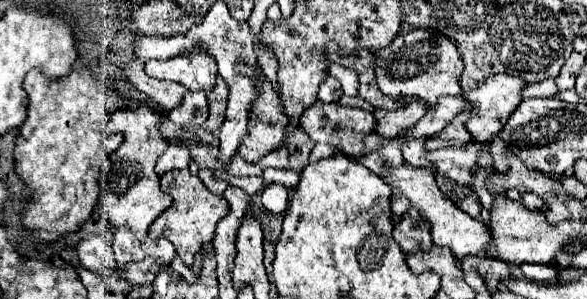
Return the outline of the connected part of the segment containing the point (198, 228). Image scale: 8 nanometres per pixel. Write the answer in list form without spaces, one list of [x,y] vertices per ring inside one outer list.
[[[174,169],[174,171],[164,173],[160,177],[160,185],[162,185],[162,191],[170,193],[174,201],[160,217],[156,217],[156,221],[150,225],[148,233],[152,237],[166,237],[168,241],[172,241],[178,255],[182,257],[182,261],[186,265],[190,265],[194,255],[200,251],[202,243],[212,241],[216,223],[228,215],[228,203],[222,195],[210,193],[204,187],[204,183],[200,181],[200,177],[192,175],[190,169]]]

